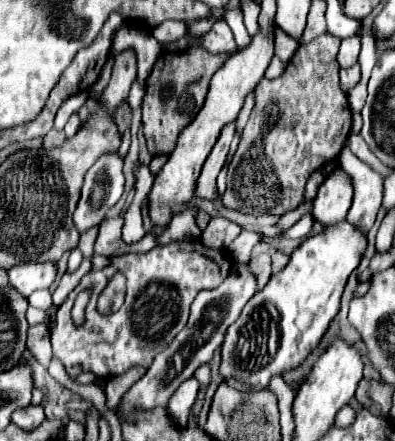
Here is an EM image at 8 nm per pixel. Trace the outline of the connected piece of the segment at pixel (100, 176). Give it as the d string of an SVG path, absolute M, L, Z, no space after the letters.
M102 155L86 173L82 195L74 211L74 225L80 233L96 227L104 221L108 209L116 205L124 191L122 159L114 155Z

